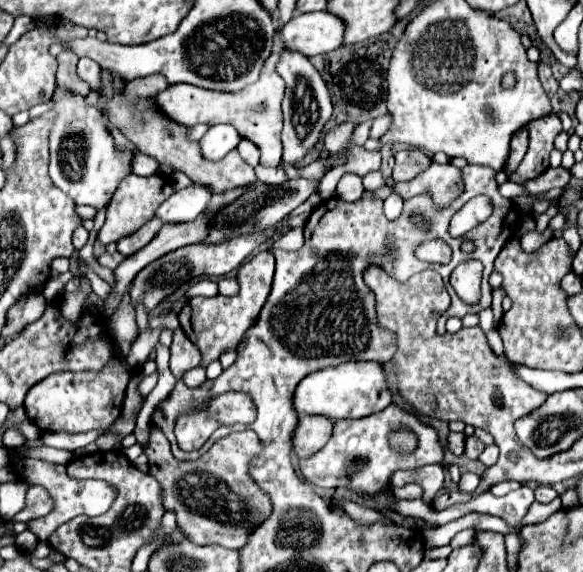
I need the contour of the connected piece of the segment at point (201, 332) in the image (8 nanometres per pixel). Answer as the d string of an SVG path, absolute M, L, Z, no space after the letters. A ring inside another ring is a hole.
M261 251L251 261L239 267L237 281L239 281L239 293L233 297L215 295L215 297L193 297L185 309L179 313L179 323L185 335L199 347L201 351L201 367L207 367L211 361L219 359L225 349L235 349L245 331L257 321L259 309L265 305L269 293L271 293L271 281L275 271L275 257L273 253Z

